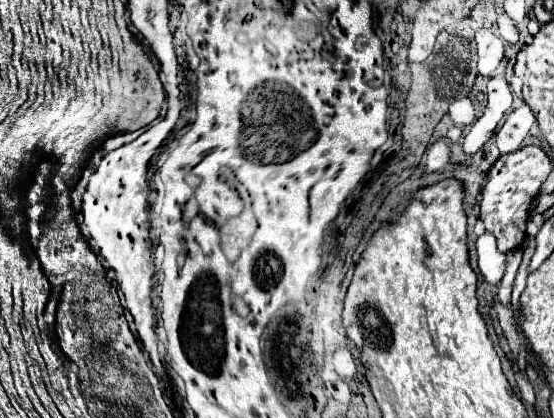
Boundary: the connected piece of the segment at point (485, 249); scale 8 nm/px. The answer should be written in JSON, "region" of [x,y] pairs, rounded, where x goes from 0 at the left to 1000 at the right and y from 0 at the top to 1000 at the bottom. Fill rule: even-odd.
{"region":[[[884,555],[866,565],[859,589],[863,589],[863,636],[866,636],[874,670],[881,679],[899,679],[913,656],[913,636],[910,636],[913,608],[899,603],[895,569]]]}

